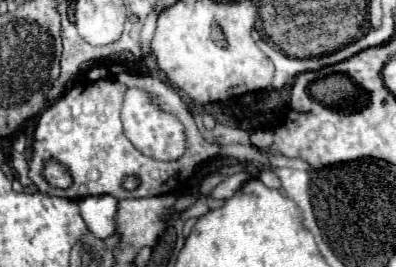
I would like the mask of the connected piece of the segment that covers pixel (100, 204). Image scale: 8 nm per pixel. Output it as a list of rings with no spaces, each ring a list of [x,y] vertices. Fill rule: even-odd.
[[[102,194],[102,196],[86,196],[78,202],[80,206],[80,214],[88,226],[88,230],[100,238],[106,240],[114,234],[118,234],[116,228],[116,214],[118,214],[118,202],[114,196],[110,194]]]

